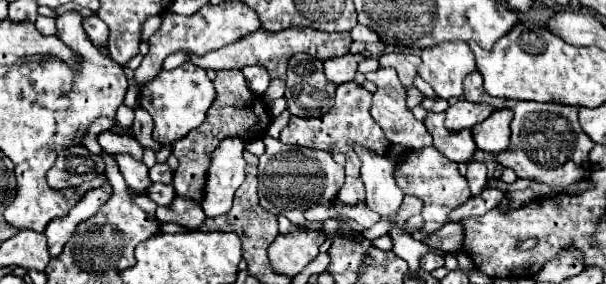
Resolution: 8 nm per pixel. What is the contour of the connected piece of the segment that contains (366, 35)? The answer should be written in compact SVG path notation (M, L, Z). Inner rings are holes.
M357 24L351 30L351 36L353 36L353 40L361 40L361 42L381 42L379 36L375 32L371 32L371 28L367 28L363 24Z

